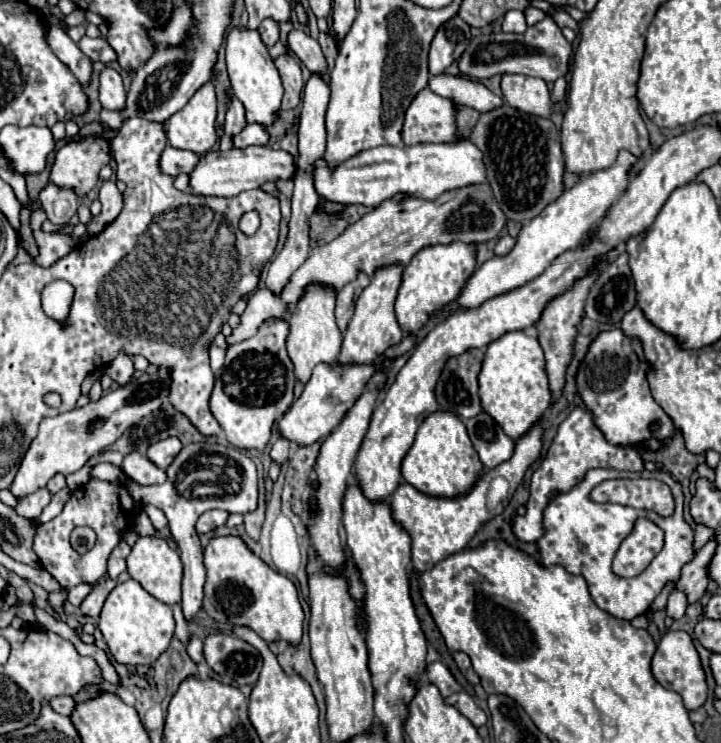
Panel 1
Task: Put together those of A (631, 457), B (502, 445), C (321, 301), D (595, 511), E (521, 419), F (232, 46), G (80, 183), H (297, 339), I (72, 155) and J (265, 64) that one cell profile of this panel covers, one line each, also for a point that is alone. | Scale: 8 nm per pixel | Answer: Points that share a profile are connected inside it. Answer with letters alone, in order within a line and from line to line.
A
B
C H
D
E
F J
G I

